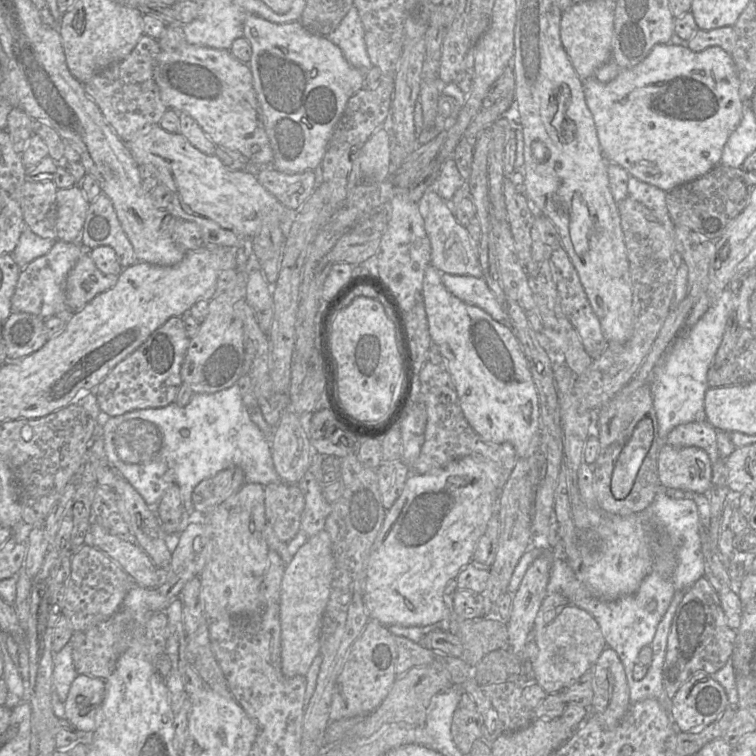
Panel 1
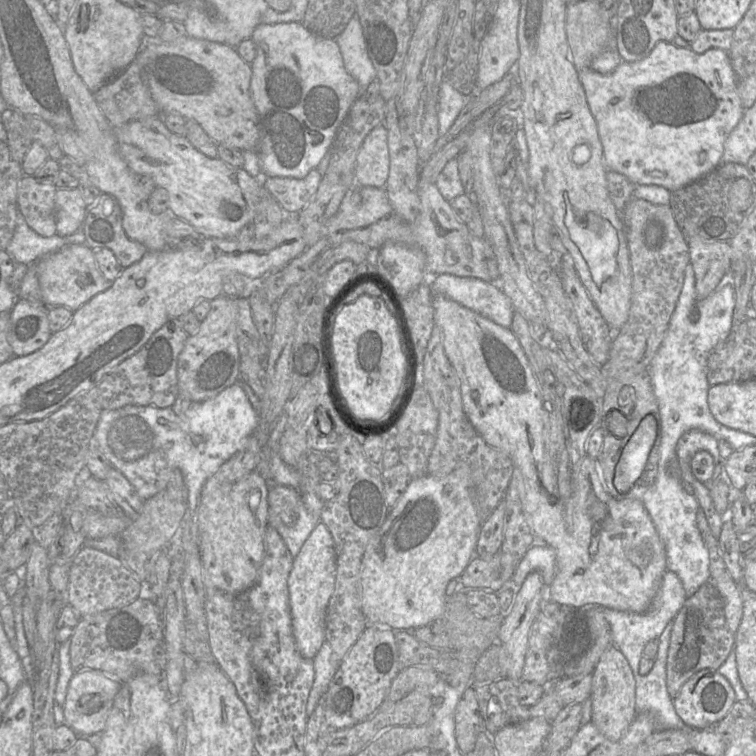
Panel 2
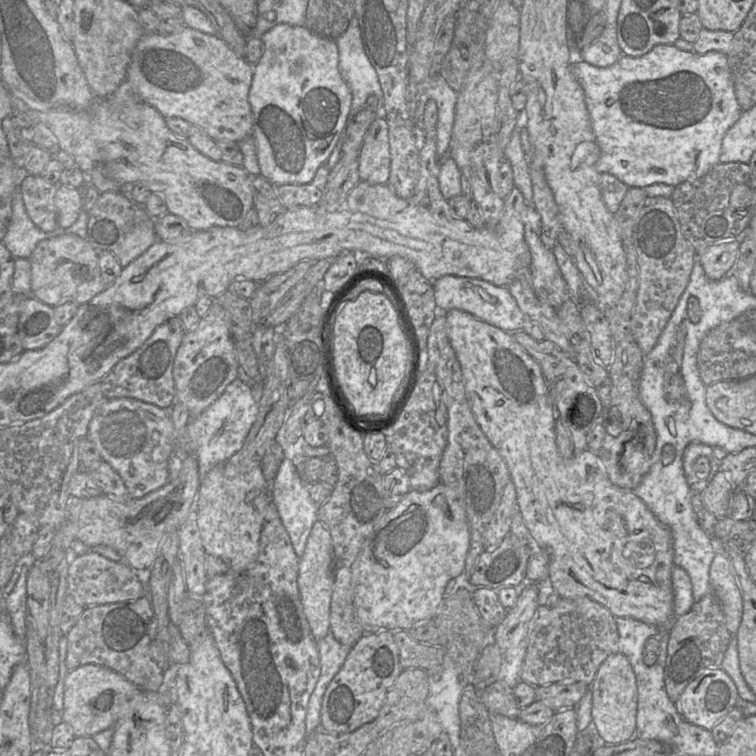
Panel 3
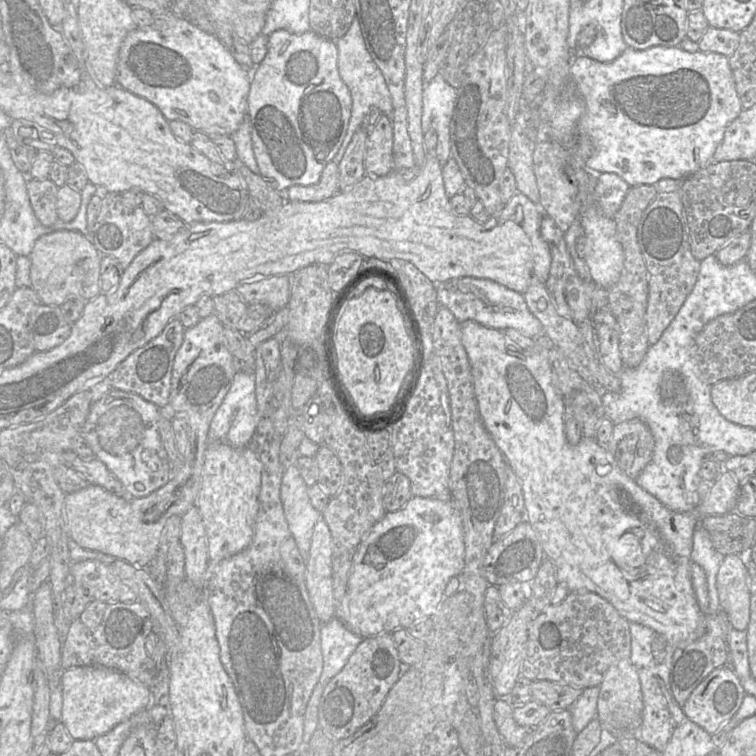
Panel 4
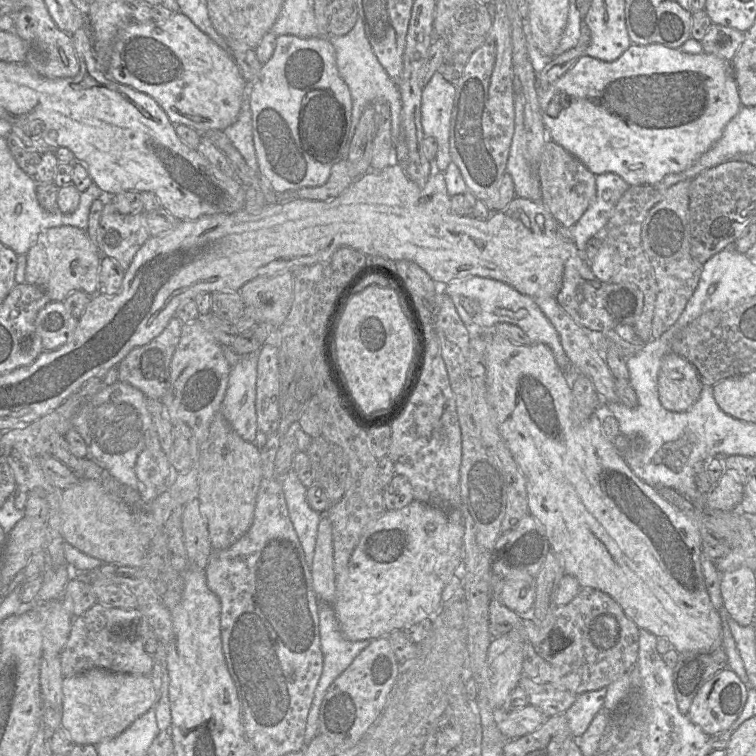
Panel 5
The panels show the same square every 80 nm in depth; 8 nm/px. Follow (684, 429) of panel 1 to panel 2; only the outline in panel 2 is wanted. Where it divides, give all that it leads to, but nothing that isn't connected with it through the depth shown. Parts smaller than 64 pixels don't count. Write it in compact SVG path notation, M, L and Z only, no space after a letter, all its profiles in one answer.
M693 429L684 433L678 440L676 446L677 460L680 468L680 480L682 483L691 484L696 478L692 474L691 460L699 451L707 451L713 458L713 476L704 485L710 490L714 482L725 478L724 465L718 451L718 440L712 435Z

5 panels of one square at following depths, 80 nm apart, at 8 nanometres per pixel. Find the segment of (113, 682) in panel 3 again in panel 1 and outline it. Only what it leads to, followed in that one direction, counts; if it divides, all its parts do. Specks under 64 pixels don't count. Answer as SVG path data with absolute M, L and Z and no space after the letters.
M78 674L64 703L65 717L77 731L94 732L101 722L106 681Z

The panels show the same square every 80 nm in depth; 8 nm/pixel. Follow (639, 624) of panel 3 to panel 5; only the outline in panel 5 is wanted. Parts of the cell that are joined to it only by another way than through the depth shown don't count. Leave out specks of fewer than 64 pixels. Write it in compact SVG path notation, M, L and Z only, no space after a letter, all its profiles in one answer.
M639 630L639 648L638 659L636 666L639 673L651 674L657 684L662 684L665 681L673 680L672 668L670 668L658 653L657 637L651 632Z

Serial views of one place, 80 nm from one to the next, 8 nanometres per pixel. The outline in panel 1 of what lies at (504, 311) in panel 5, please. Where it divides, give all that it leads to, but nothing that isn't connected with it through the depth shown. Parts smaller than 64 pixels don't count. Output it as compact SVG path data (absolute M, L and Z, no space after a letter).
M440 273L440 278L446 289L455 297L482 309L495 321L507 323L506 309L496 300L483 278L448 273Z

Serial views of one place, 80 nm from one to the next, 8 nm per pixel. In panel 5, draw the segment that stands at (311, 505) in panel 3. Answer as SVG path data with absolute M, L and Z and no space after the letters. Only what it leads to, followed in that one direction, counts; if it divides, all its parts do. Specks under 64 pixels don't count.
M290 469L282 478L289 518L299 538L305 560L310 568L316 544L316 536L321 514L313 510L306 499L307 488L300 482L296 473Z

